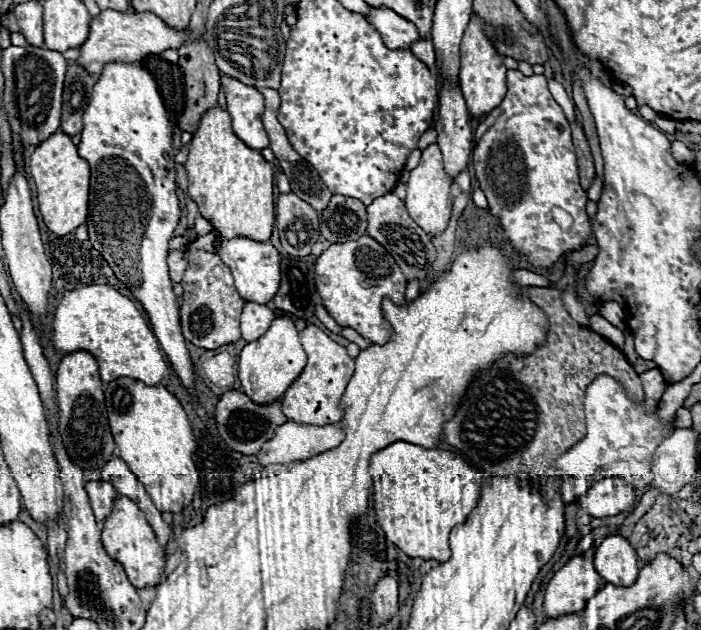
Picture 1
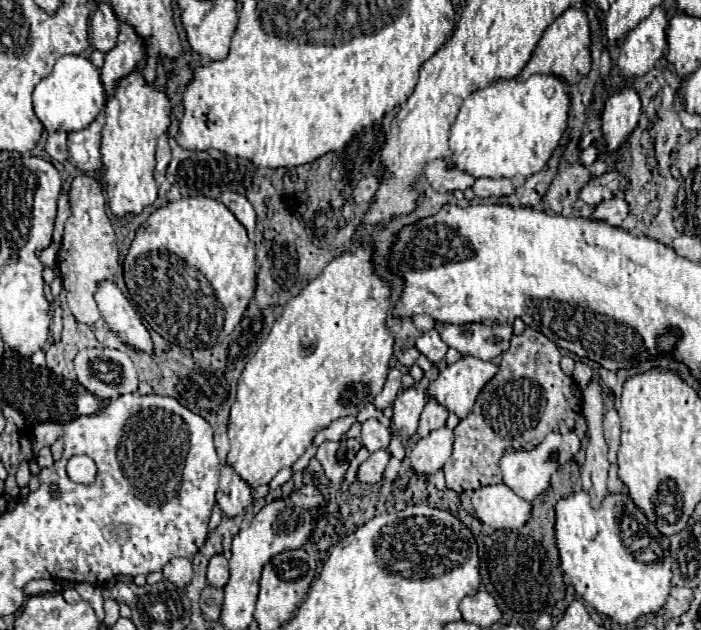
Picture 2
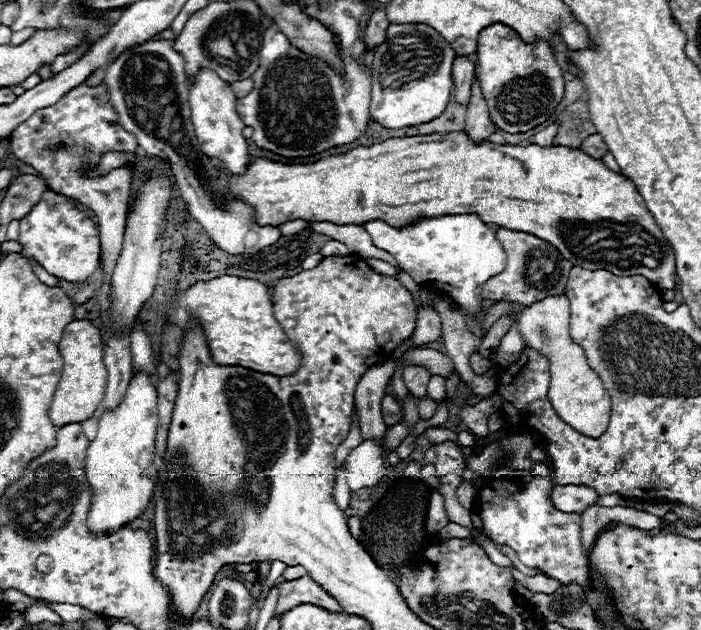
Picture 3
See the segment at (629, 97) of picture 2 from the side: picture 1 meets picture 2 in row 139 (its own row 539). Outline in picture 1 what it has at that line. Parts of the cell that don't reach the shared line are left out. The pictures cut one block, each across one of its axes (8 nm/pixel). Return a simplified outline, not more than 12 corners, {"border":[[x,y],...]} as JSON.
{"border":[[620,534],[596,548],[594,566],[604,582],[630,586],[638,554]]}

